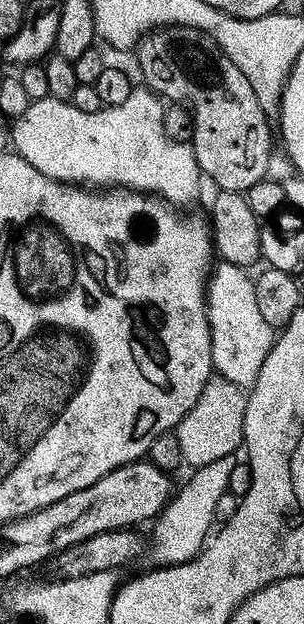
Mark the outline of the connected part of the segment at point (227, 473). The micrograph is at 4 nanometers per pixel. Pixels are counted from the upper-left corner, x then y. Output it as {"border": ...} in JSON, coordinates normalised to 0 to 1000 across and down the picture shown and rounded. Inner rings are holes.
{"border":[[[753,732],[691,739],[691,745],[641,750],[628,756],[632,763],[595,780],[589,776],[549,811],[507,833],[513,846],[500,851],[500,870],[493,864],[493,889],[500,883],[503,904],[513,909],[569,909],[589,902],[618,902],[645,894],[651,885],[671,881],[678,865],[704,845],[717,800],[757,787],[750,772],[776,755],[770,737],[773,734]]]}

